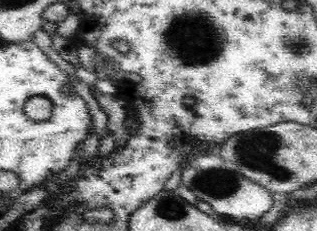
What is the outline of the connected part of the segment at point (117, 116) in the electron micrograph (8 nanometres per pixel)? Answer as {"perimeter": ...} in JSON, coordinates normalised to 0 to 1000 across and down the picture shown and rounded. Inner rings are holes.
{"perimeter":[[[303,381],[297,394],[287,390],[287,403],[341,506],[331,554],[360,580],[363,641],[385,641],[410,589],[407,563],[388,545],[404,506],[397,437],[360,407],[322,407]]]}

